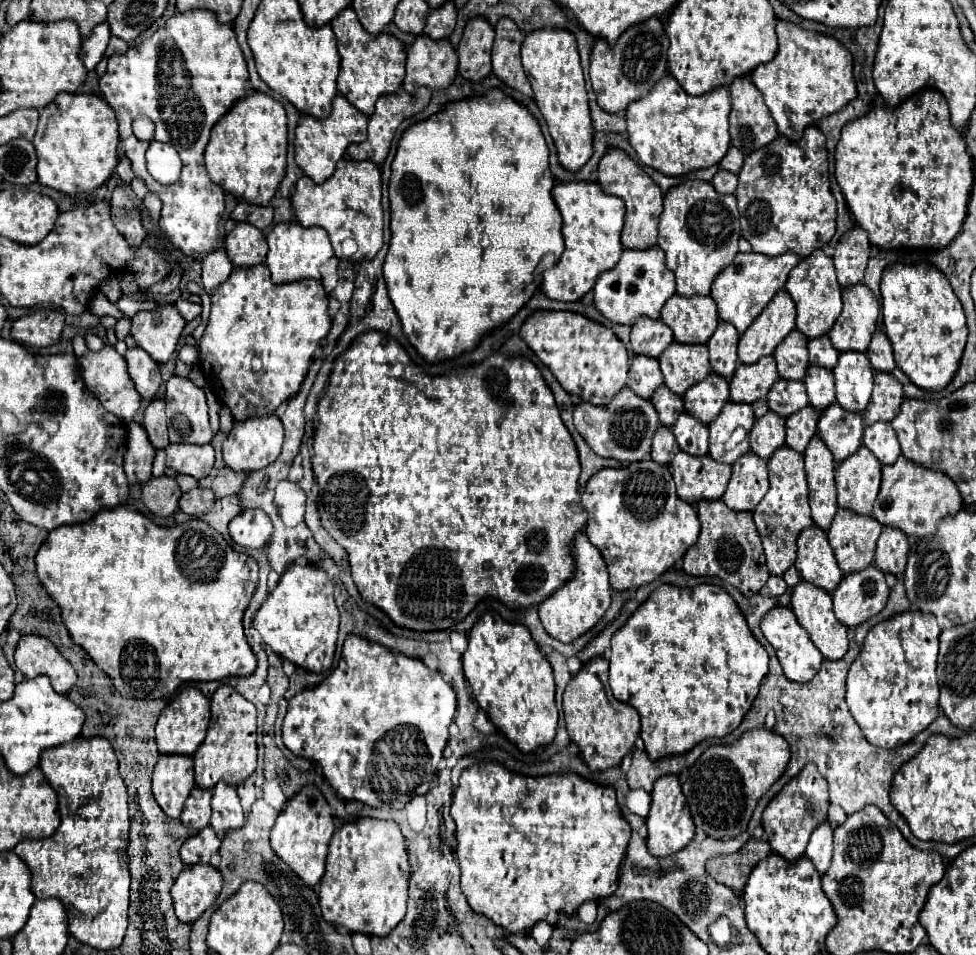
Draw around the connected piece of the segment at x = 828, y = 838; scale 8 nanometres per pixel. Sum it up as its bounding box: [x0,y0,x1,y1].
[805,821,833,873]

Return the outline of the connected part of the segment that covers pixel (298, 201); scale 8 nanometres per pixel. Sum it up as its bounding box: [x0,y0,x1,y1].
[291,157,383,261]

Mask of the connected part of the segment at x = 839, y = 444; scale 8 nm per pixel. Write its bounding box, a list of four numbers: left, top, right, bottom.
[817,403,863,461]

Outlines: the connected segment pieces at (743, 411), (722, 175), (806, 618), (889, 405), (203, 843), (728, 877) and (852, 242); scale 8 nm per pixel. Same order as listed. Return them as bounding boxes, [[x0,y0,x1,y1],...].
[[709,403,755,463],[711,169,737,193],[791,581,849,659],[863,371,903,425],[181,827,221,865],[707,837,771,893],[835,227,871,287]]

